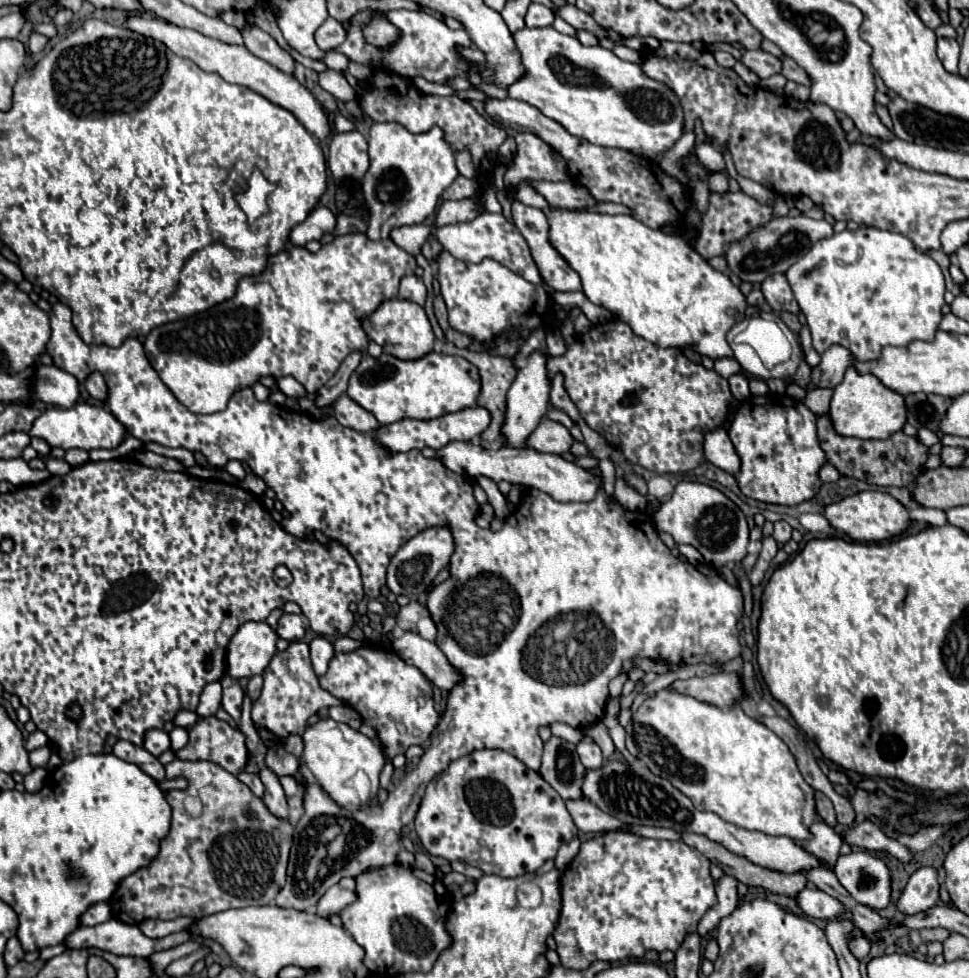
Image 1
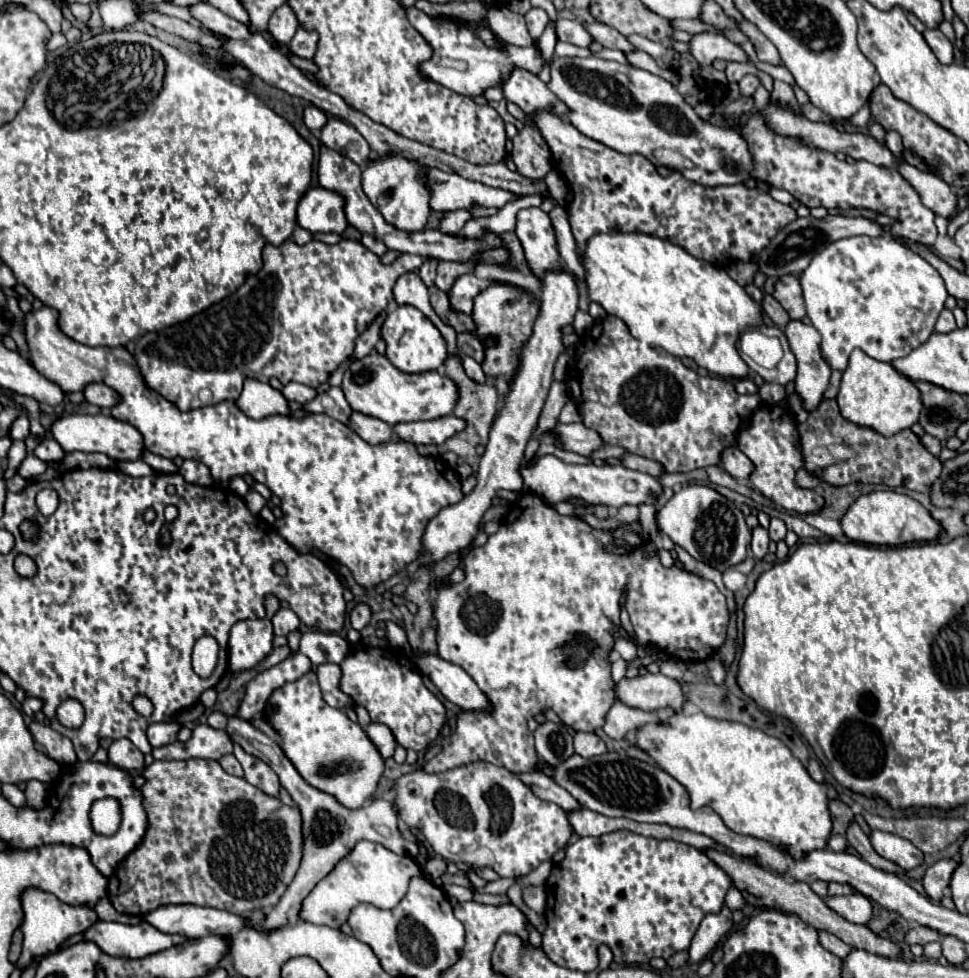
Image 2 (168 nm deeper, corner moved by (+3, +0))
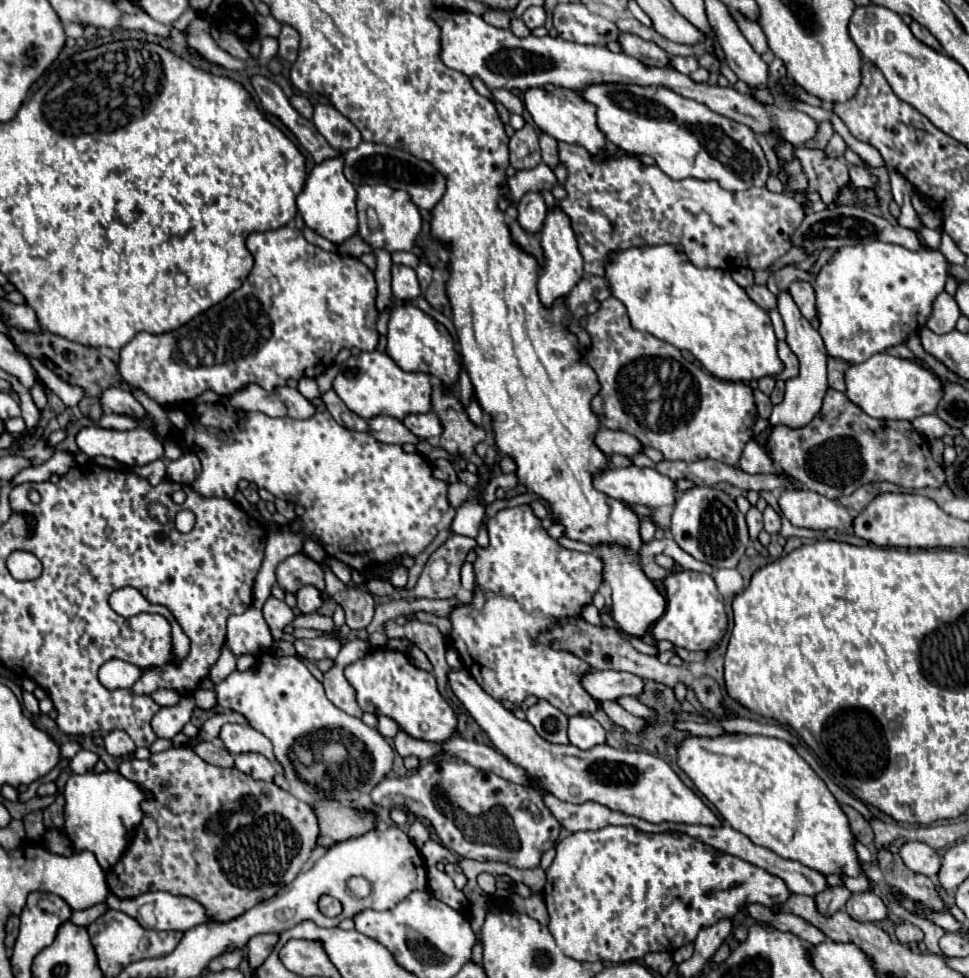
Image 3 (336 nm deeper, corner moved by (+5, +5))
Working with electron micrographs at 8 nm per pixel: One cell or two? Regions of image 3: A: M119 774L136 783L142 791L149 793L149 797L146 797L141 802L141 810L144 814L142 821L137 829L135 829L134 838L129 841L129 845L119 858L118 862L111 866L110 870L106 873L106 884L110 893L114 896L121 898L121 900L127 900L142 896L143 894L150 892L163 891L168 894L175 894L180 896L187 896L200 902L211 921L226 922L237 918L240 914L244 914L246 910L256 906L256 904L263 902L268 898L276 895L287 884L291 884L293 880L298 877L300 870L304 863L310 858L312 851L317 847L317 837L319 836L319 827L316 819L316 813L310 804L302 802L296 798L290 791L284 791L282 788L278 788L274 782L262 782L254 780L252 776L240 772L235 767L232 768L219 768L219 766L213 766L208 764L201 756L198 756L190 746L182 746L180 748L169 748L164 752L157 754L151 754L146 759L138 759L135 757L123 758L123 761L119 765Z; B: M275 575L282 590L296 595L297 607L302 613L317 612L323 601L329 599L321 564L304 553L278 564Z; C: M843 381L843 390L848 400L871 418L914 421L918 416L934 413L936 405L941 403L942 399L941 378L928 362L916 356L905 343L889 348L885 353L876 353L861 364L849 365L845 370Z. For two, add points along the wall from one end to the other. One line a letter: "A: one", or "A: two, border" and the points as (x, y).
A: one
B: two, border (296, 594), (304, 585), (312, 585), (319, 592), (323, 600)
C: two, border (886, 352), (910, 359), (936, 375)

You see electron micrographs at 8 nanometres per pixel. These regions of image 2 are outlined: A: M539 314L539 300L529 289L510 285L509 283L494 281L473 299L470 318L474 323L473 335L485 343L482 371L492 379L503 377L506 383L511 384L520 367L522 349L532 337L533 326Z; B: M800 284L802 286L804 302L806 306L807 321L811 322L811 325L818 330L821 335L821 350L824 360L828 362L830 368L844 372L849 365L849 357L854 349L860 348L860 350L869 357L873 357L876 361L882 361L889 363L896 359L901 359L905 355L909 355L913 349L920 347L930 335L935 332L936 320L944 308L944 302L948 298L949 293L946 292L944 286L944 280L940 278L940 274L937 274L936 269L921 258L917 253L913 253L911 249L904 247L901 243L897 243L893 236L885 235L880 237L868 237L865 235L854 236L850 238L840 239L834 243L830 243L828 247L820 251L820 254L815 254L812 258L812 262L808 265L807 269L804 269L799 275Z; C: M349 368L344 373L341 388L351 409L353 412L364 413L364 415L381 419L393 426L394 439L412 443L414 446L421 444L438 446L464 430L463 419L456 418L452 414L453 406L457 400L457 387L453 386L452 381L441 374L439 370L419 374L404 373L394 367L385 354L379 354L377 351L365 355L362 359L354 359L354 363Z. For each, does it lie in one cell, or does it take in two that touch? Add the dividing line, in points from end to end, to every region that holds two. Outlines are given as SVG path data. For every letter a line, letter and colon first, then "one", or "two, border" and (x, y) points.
A: one
B: one
C: two, border (451, 414), (445, 414), (438, 418), (397, 422), (393, 426)

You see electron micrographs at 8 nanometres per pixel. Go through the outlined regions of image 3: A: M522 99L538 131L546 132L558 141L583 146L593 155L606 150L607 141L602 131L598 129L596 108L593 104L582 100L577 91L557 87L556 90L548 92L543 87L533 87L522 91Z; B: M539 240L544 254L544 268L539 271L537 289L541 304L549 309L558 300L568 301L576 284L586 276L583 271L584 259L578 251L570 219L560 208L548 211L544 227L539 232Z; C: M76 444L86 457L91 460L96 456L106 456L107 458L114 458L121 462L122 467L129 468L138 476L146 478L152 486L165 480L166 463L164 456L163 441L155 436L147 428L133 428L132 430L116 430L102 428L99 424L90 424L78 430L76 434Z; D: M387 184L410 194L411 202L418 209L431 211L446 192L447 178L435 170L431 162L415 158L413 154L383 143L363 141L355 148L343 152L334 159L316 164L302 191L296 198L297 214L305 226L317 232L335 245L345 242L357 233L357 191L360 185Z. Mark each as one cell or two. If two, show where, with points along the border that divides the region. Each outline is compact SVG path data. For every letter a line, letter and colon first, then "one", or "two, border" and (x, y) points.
A: one
B: one
C: two, border (162, 459), (154, 459), (148, 463), (134, 465), (131, 468)
D: two, border (342, 154), (343, 175), (355, 187)

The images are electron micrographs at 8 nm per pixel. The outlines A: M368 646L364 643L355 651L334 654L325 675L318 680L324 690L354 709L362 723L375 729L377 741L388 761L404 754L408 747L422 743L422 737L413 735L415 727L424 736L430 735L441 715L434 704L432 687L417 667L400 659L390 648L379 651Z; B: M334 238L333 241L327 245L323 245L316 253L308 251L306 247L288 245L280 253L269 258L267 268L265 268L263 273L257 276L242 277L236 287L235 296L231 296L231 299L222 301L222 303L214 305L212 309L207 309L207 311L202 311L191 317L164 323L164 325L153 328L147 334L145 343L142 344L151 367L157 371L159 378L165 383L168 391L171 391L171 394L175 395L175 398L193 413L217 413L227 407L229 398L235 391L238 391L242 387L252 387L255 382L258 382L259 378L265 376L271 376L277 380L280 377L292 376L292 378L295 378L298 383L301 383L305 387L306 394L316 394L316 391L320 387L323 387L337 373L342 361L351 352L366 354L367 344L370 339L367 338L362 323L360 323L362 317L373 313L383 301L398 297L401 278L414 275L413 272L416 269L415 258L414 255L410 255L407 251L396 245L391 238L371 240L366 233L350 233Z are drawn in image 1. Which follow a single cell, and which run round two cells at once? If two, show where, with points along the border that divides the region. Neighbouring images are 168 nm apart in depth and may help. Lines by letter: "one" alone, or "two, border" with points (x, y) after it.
A: one
B: one

